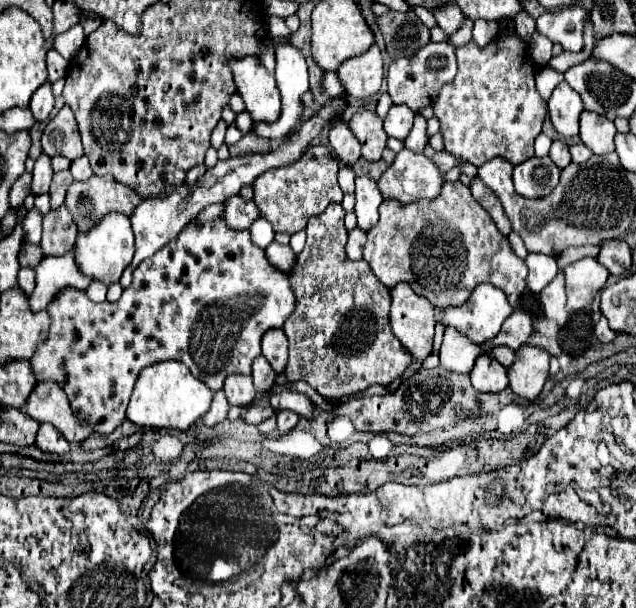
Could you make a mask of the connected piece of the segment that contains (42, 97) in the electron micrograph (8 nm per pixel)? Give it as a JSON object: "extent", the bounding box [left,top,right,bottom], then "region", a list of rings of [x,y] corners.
{"extent":[30,82,54,122],"region":[[[46,82],[46,84],[42,84],[42,86],[34,92],[34,96],[32,96],[32,100],[30,100],[30,110],[32,110],[34,118],[36,118],[38,122],[42,122],[42,120],[46,120],[46,118],[50,116],[52,108],[54,108],[52,84]]]}

